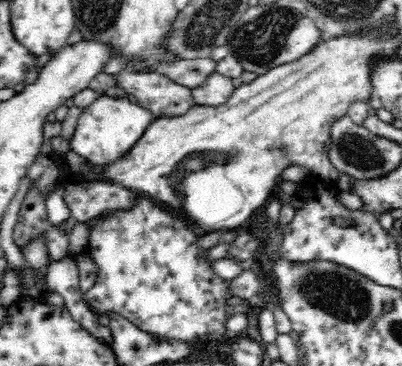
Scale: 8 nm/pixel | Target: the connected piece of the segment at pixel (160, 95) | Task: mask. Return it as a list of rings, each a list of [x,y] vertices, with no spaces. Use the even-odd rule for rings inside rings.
[[[124,69],[116,76],[117,87],[126,95],[134,95],[139,105],[151,111],[155,118],[178,117],[195,106],[192,89],[178,85],[167,75]]]

